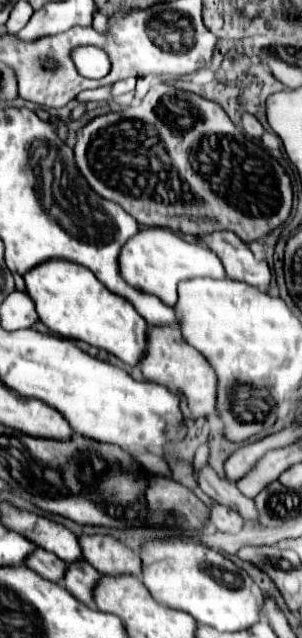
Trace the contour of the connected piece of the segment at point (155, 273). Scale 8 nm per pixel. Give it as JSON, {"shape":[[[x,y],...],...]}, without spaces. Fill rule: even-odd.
{"shape":[[[143,228],[139,230],[119,254],[119,270],[127,282],[133,282],[135,288],[145,290],[157,296],[167,306],[175,306],[177,302],[177,284],[183,280],[191,280],[197,276],[207,278],[225,278],[225,270],[217,254],[201,244],[185,242],[179,234],[169,228]]]}

